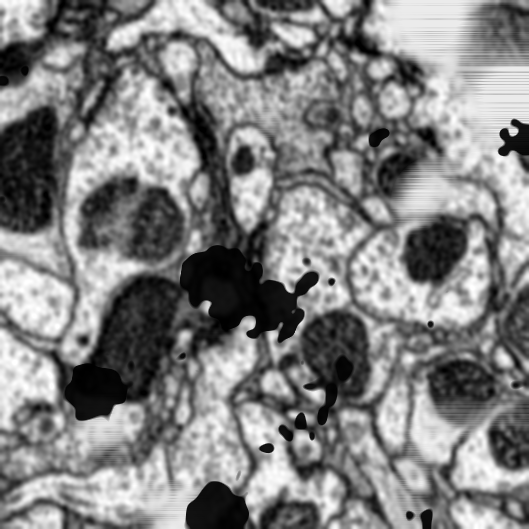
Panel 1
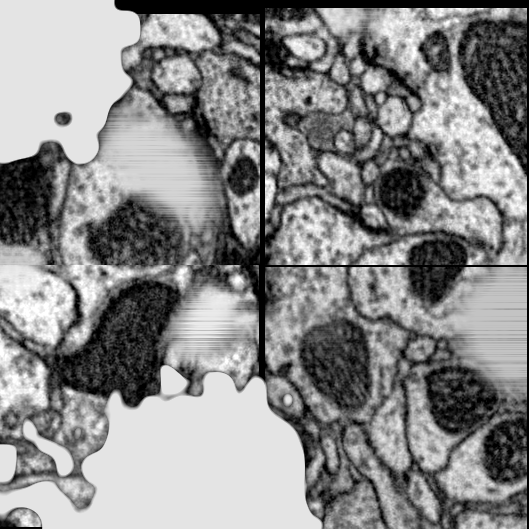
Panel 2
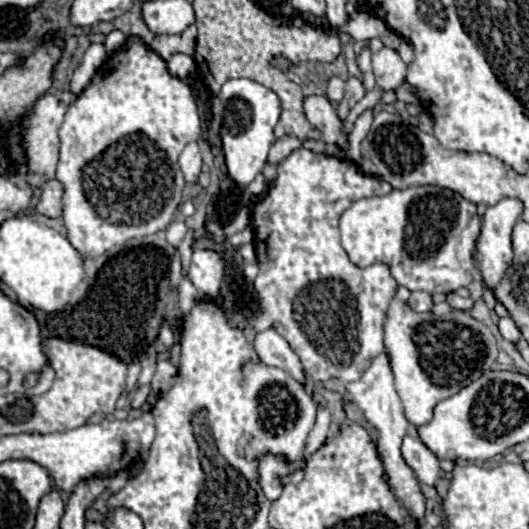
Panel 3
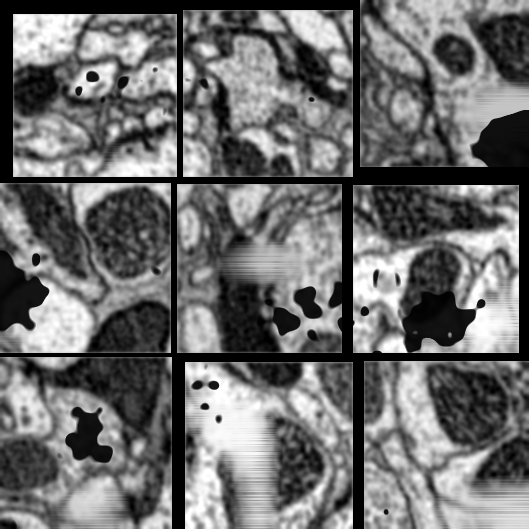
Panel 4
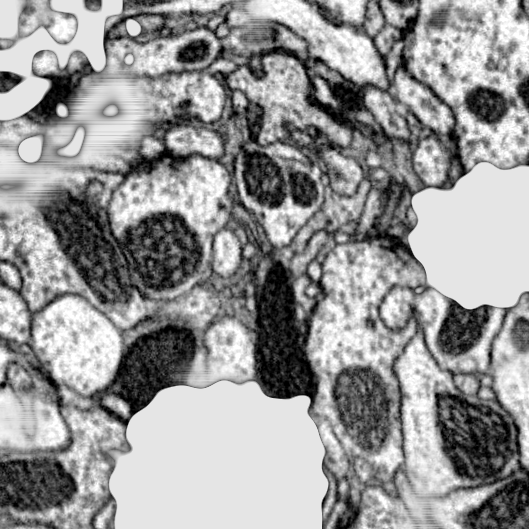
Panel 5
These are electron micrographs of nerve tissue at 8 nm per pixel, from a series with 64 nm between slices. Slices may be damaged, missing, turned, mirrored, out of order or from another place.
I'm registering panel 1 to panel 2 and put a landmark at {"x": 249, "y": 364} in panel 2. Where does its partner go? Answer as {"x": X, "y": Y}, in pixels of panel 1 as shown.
{"x": 254, "y": 364}

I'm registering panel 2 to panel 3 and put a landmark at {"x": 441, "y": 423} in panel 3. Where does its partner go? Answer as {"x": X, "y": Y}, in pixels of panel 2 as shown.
{"x": 451, "y": 468}

